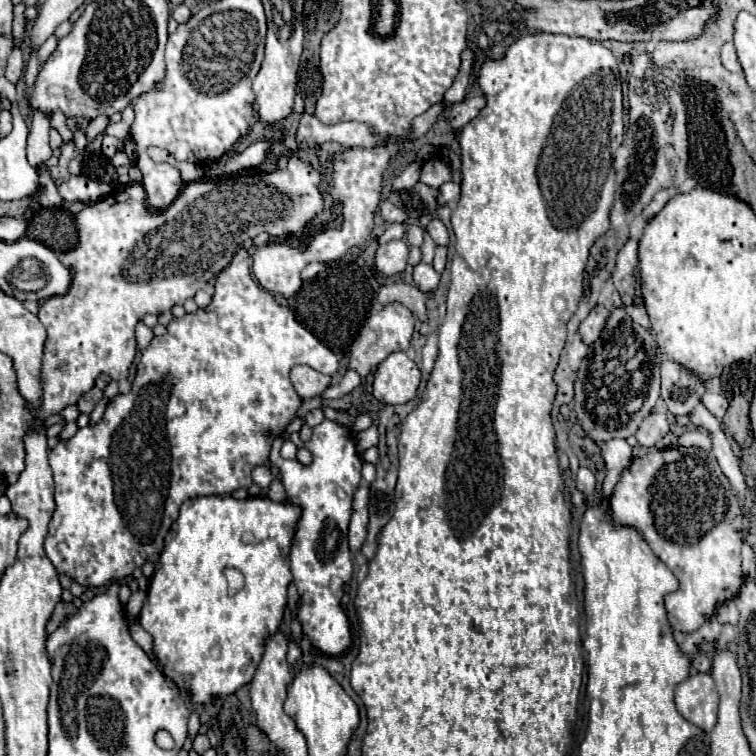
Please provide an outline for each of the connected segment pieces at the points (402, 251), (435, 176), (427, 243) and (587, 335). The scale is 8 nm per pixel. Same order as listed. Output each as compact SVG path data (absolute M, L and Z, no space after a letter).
M393 240L377 248L375 268L383 276L395 276L405 270L407 258L409 258L409 246L403 240Z
M427 160L421 168L421 182L431 186L431 188L439 188L441 184L451 180L451 170L447 164L439 162L439 160Z
M424 231L424 242L421 246L422 251L422 261L427 264L432 264L435 256L436 244L433 242L433 239Z
M595 306L589 312L589 316L579 324L579 334L585 344L593 344L599 338L601 330L607 322L607 316L609 316L609 310L605 306Z

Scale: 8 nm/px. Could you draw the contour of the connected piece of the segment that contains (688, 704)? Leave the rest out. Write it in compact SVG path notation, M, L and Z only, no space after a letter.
M691 674L675 690L677 710L695 726L711 732L715 728L715 716L719 708L719 694L711 674Z

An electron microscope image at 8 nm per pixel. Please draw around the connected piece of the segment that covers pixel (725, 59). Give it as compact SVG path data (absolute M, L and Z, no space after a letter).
M727 42L721 50L721 62L723 66L729 70L729 72L741 72L741 64L737 60L737 52L735 52L735 46L731 42Z

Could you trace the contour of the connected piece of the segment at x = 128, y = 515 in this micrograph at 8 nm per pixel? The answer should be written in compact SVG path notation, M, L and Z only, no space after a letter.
M241 248L233 256L231 264L219 272L211 306L205 310L199 308L195 314L185 314L183 318L173 320L167 326L167 334L153 338L149 348L143 350L141 362L137 364L137 376L133 380L131 392L117 394L107 404L103 418L95 426L79 428L73 438L61 440L53 450L49 450L49 466L53 470L53 480L55 480L55 494L53 494L55 512L49 522L49 534L45 538L45 552L47 552L47 558L53 562L55 570L59 574L67 574L73 582L77 582L83 588L109 586L111 582L123 580L125 576L129 576L135 568L141 568L147 562L155 564L159 560L159 554L163 550L163 540L165 540L171 524L175 522L175 516L179 514L179 506L187 498L209 496L209 494L233 494L239 488L249 488L253 484L253 480L251 480L253 468L257 468L259 464L265 464L275 436L281 436L287 430L287 426L297 416L297 410L303 402L289 382L289 370L295 364L329 366L329 374L335 374L339 368L337 356L325 344L321 344L307 328L303 328L287 306L279 306L269 292L263 292L263 288L259 288L259 282L253 278L251 268L249 268L249 254L247 254L247 250Z

